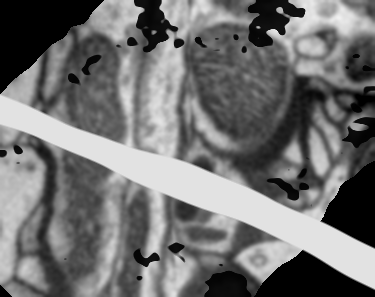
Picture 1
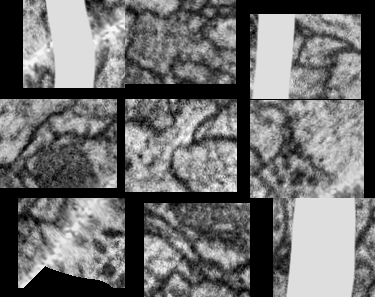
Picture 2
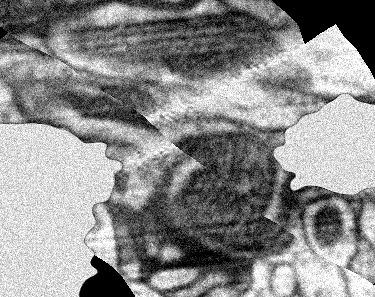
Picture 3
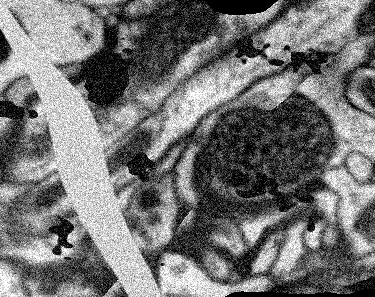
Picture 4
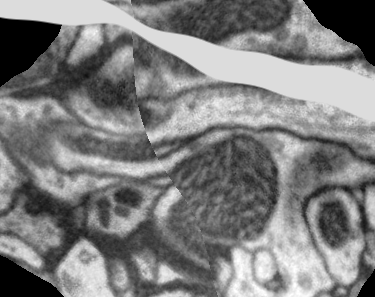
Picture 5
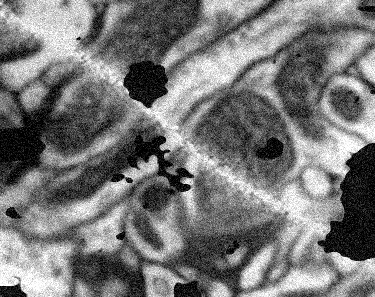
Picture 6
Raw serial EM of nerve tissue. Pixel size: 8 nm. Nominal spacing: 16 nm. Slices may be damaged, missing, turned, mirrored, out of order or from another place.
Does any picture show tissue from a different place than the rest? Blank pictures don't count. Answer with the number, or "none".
2

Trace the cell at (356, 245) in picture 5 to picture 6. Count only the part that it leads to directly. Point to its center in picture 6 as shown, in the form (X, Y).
(347, 101)

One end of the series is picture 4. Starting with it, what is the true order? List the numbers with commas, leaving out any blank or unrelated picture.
4, 5, 1, 3, 6

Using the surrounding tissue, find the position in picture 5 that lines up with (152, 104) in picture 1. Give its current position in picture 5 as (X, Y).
(218, 100)

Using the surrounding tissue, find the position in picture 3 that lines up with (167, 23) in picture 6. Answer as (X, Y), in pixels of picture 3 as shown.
(240, 53)

